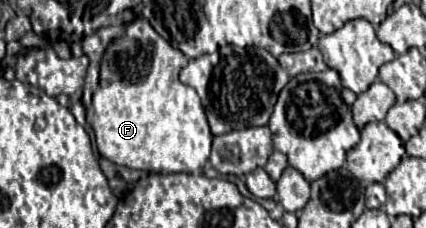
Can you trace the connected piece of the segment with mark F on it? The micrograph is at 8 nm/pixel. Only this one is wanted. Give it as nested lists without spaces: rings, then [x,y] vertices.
[[[142,16],[130,22],[124,34],[106,46],[100,58],[98,90],[92,96],[86,115],[87,122],[96,134],[96,146],[100,156],[120,166],[136,170],[152,170],[160,174],[202,172],[202,166],[210,156],[212,132],[196,90],[178,80],[178,72],[186,64],[188,58],[180,50],[172,48],[170,42],[166,42]]]

